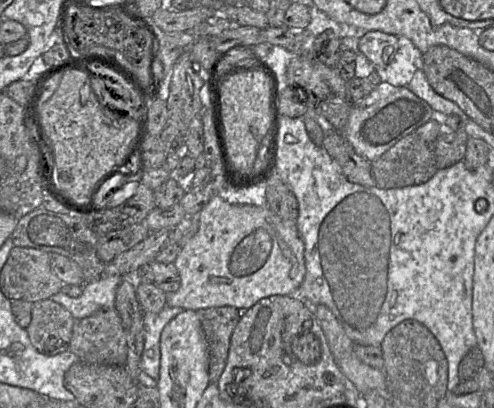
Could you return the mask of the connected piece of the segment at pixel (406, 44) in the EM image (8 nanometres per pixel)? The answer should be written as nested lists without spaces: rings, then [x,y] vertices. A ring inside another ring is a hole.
[[[397,37],[399,48],[394,59],[385,68],[376,70],[382,82],[407,87],[414,73],[422,69],[423,53],[408,38]]]

